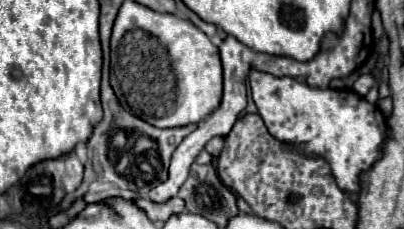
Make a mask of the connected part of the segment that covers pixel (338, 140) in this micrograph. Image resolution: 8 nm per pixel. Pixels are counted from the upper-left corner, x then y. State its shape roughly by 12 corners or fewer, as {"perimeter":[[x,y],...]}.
{"perimeter":[[249,73],[273,137],[323,157],[343,191],[387,123],[355,91]]}

